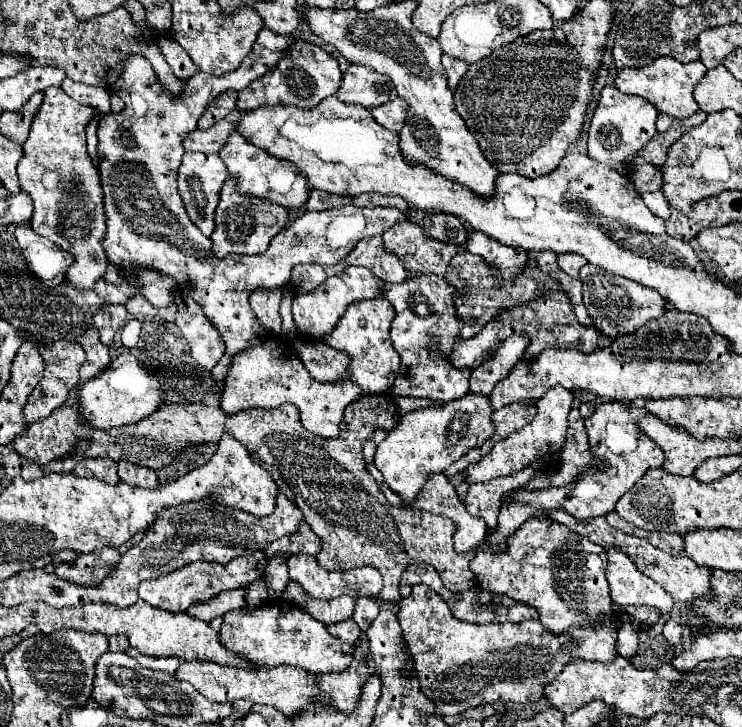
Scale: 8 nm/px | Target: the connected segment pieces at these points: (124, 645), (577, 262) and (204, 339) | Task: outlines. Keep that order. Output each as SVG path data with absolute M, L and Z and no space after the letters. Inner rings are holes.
M113 635L109 637L109 651L124 653L129 647L129 641L125 636Z
M559 254L557 256L557 262L559 262L559 268L569 274L571 278L577 278L579 276L579 270L587 264L585 258L577 256L577 254Z
M183 302L177 306L175 324L189 342L191 356L199 362L199 366L211 370L221 360L225 344L221 342L217 330L203 316L203 310L195 302Z

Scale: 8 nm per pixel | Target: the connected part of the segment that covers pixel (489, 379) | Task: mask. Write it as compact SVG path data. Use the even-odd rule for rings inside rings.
M515 332L513 336L503 340L501 346L491 354L491 358L473 370L471 392L489 394L489 390L493 390L499 378L505 378L505 374L509 374L509 370L519 362L527 346L529 334L525 332Z

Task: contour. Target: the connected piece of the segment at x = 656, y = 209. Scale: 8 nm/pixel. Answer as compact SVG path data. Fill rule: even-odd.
M647 192L647 194L643 194L643 202L645 202L647 208L649 208L653 214L657 214L657 216L661 216L661 218L665 218L665 220L671 216L671 208L669 208L669 204L665 202L665 198L663 198L661 192Z

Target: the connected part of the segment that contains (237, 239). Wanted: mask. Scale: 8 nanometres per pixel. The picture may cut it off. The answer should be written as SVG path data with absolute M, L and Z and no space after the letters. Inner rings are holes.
M229 178L221 188L221 198L215 210L215 230L211 234L213 254L217 254L217 258L227 258L227 254L261 254L261 250L267 250L273 236L279 234L287 222L289 212L283 206L237 194L233 190L233 178Z

